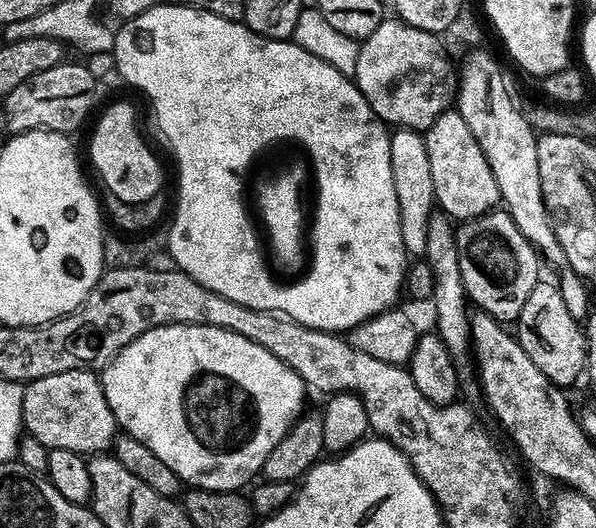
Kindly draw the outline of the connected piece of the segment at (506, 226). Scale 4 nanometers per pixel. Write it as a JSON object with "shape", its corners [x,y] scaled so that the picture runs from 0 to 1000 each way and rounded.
{"shape":[[[834,394],[817,405],[773,419],[763,430],[768,508],[775,508],[775,538],[790,578],[824,602],[859,614],[876,591],[889,553],[908,532],[909,491],[883,447],[869,439],[852,400]]]}

